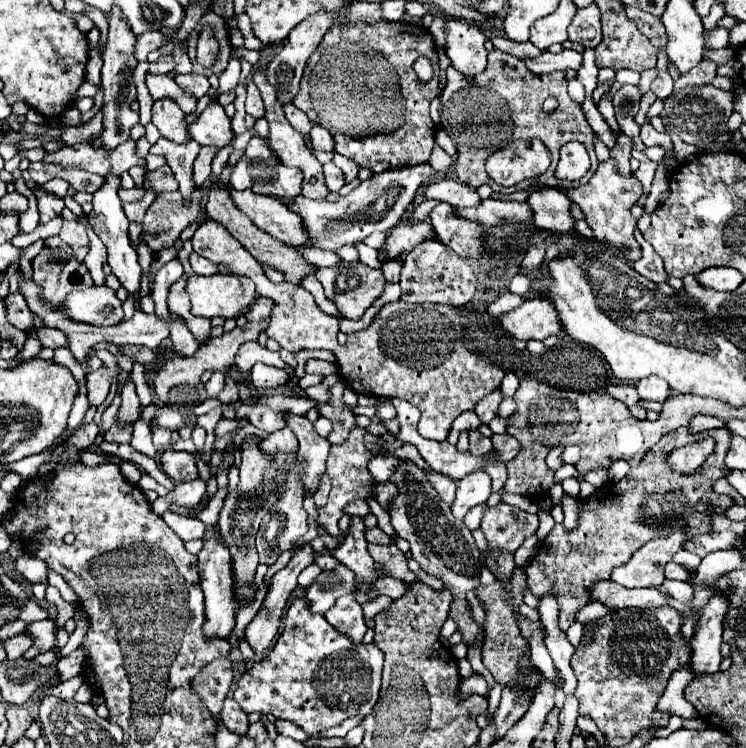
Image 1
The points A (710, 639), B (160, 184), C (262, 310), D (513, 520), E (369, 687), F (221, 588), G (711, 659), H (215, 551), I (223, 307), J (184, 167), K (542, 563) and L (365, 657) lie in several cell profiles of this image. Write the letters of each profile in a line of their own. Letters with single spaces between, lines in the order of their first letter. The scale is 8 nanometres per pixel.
A G
B
C
D
E L
F H
I
J
K

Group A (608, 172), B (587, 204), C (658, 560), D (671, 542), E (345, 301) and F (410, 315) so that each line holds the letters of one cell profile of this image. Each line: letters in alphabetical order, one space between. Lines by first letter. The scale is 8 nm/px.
A B
C D
E
F

